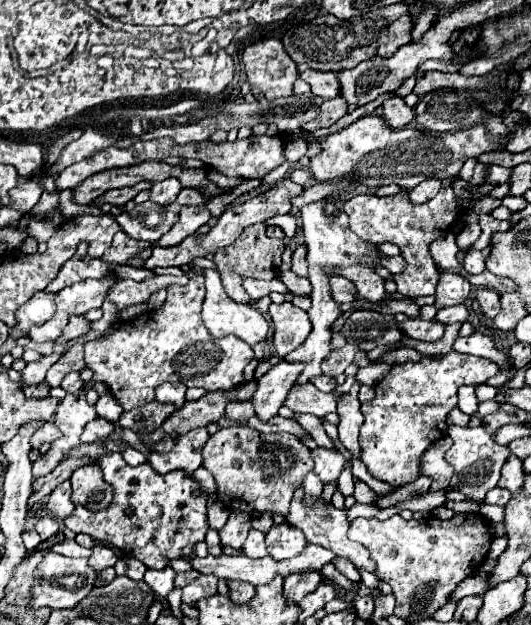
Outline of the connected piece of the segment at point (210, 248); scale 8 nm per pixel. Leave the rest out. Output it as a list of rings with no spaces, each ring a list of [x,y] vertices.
[[[283,178],[279,180],[275,186],[271,186],[267,192],[243,202],[243,204],[231,204],[227,206],[227,210],[217,218],[217,224],[211,226],[209,232],[205,234],[191,234],[189,238],[185,238],[181,244],[173,246],[173,248],[159,248],[159,246],[153,246],[153,254],[149,256],[149,260],[145,260],[143,268],[147,270],[153,270],[153,268],[163,268],[163,266],[183,266],[183,264],[189,264],[193,262],[193,258],[197,256],[207,256],[207,254],[215,254],[217,250],[233,244],[239,236],[239,232],[243,232],[247,226],[251,224],[257,224],[257,222],[265,222],[277,214],[289,214],[291,212],[291,198],[301,194],[303,192],[303,186],[297,186],[293,184],[289,178]]]

